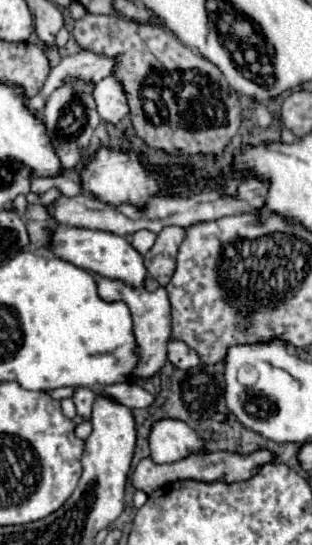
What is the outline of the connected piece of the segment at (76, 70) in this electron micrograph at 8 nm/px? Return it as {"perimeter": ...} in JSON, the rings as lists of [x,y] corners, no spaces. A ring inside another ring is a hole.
{"perimeter":[[[77,52],[75,56],[61,58],[61,62],[55,68],[51,68],[49,78],[43,84],[43,88],[25,102],[27,110],[33,116],[41,116],[41,110],[43,110],[47,98],[57,88],[61,88],[65,82],[83,80],[83,82],[95,84],[111,74],[113,64],[115,64],[115,60],[105,60],[103,56],[93,56],[91,52]]]}

